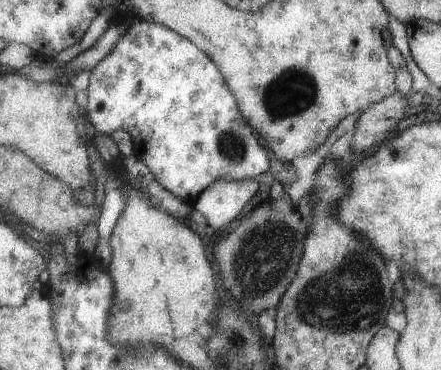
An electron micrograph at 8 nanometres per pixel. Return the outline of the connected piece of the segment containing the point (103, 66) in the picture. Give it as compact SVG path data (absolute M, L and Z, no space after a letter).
M147 20L135 21L126 33L118 39L118 43L114 45L114 49L94 67L91 71L92 79L90 81L90 87L88 89L88 118L91 120L91 124L95 128L96 132L104 133L107 135L113 135L114 131L117 131L120 127L130 131L133 136L133 143L136 145L135 156L138 157L152 172L152 175L158 181L162 187L166 190L174 193L180 199L184 199L186 203L195 206L200 198L200 195L218 181L218 179L228 179L230 181L248 181L248 179L255 179L262 175L262 173L270 169L270 157L268 157L268 151L260 145L260 139L258 139L258 133L248 125L248 121L244 119L226 79L222 74L221 68L210 59L208 55L196 43L187 39L185 36L180 35L178 31Z

